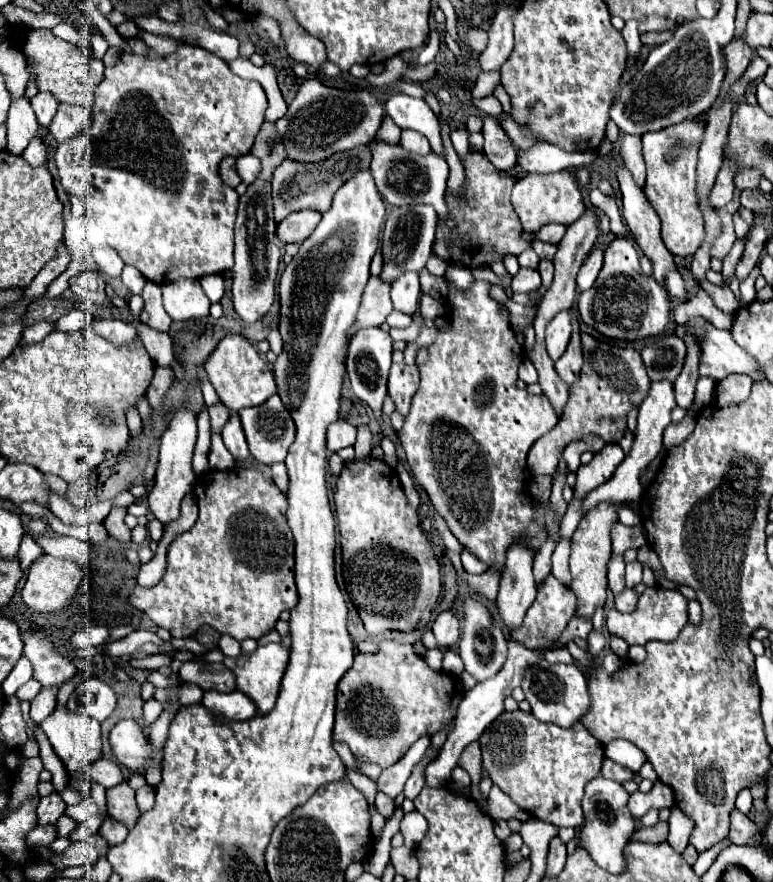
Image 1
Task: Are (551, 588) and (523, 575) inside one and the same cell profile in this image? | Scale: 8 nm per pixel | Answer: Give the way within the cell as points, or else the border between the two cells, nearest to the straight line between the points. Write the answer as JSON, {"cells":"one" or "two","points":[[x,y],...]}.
{"cells":"two","points":[[510,633],[513,630],[518,630],[522,626],[527,610],[535,601],[537,587]]}

